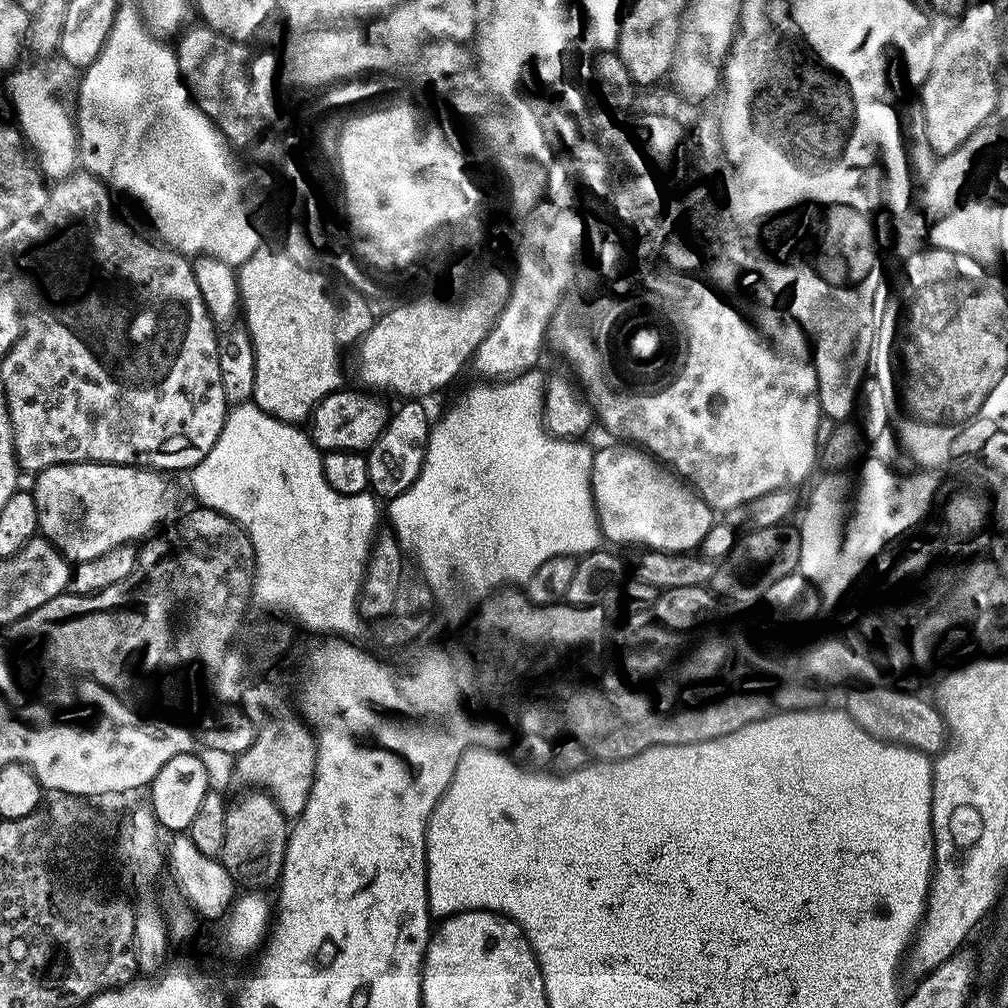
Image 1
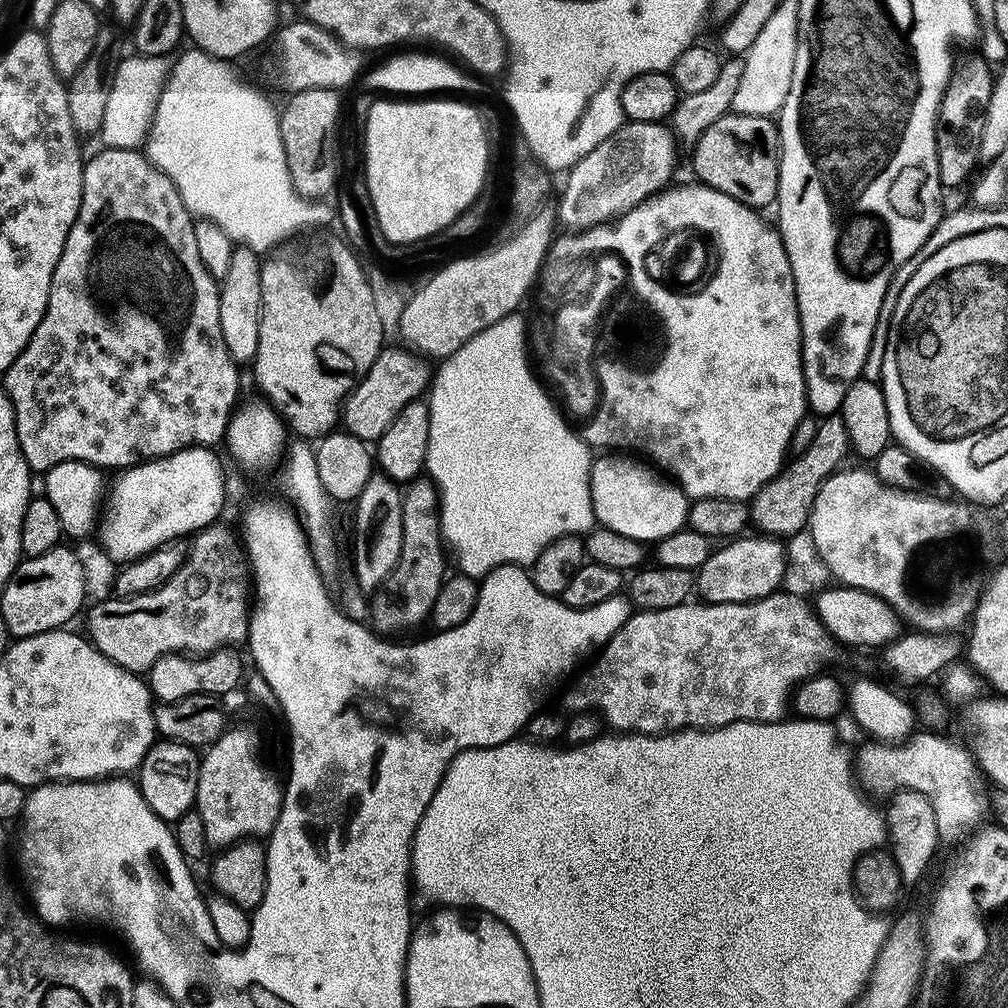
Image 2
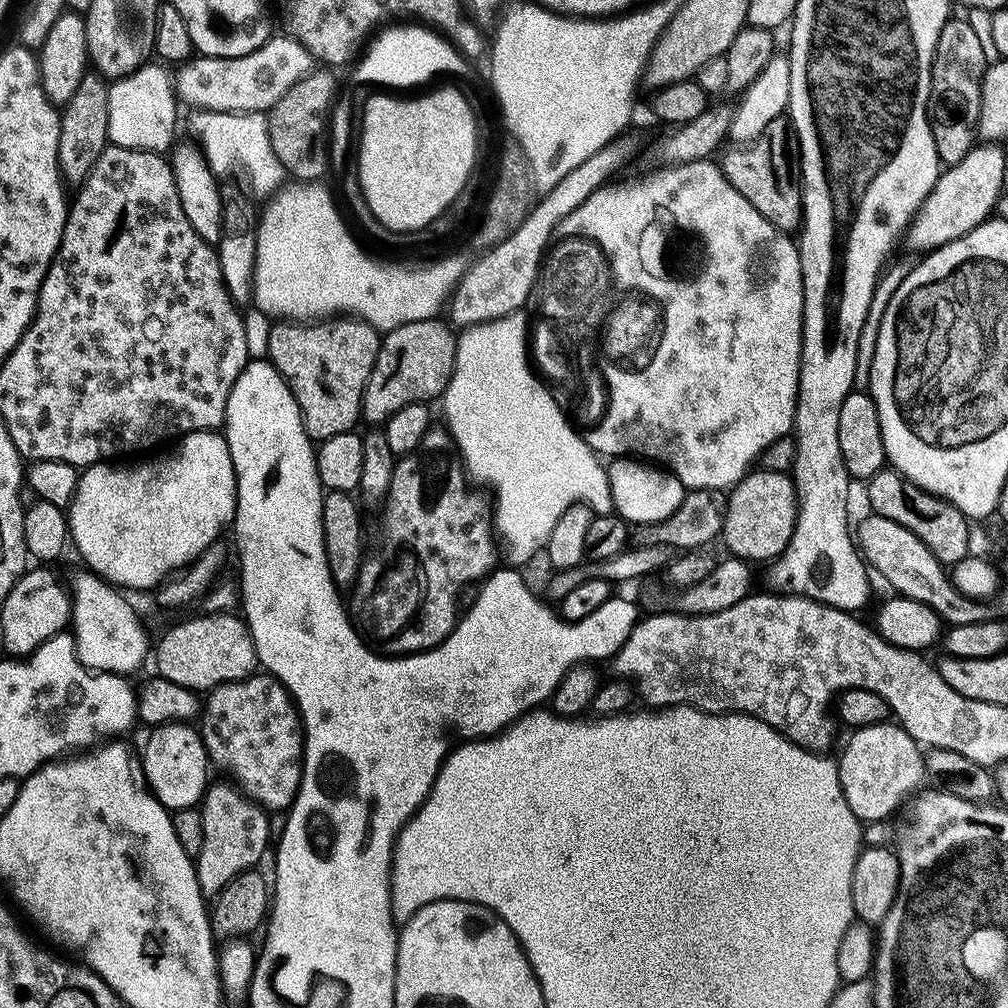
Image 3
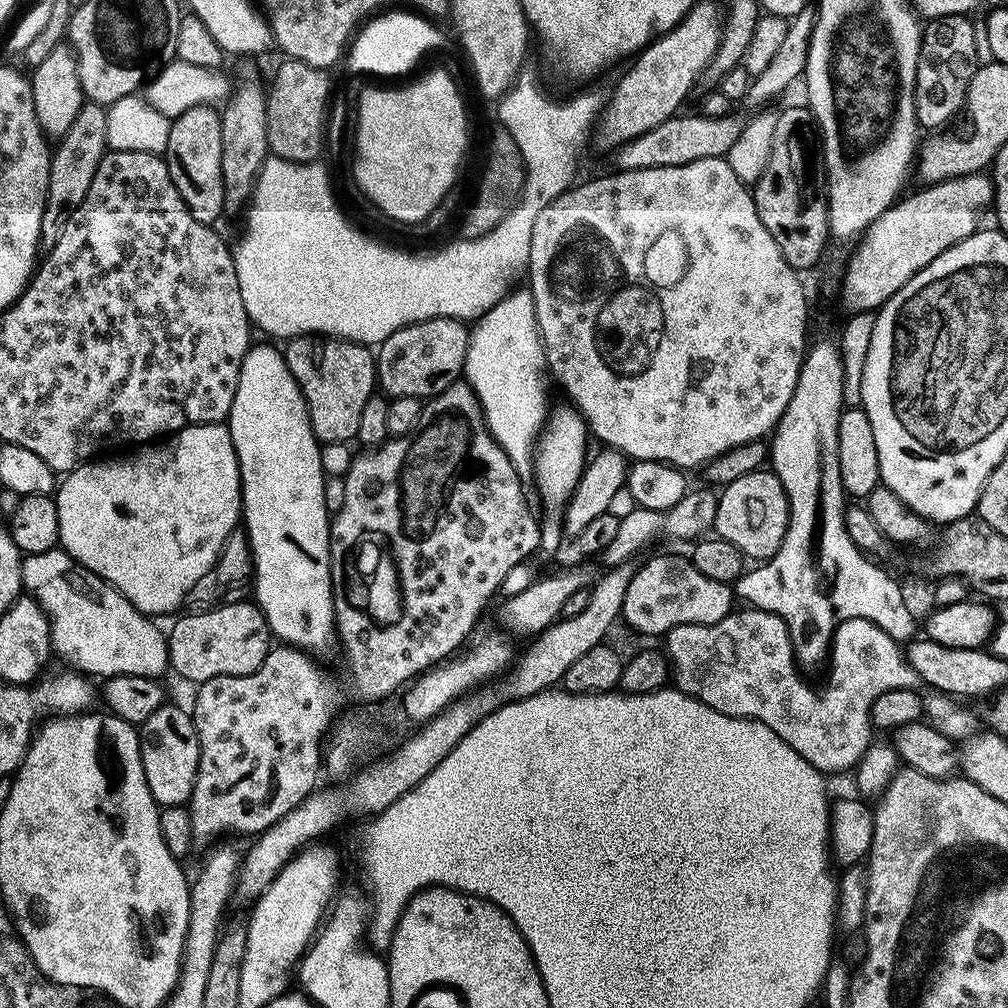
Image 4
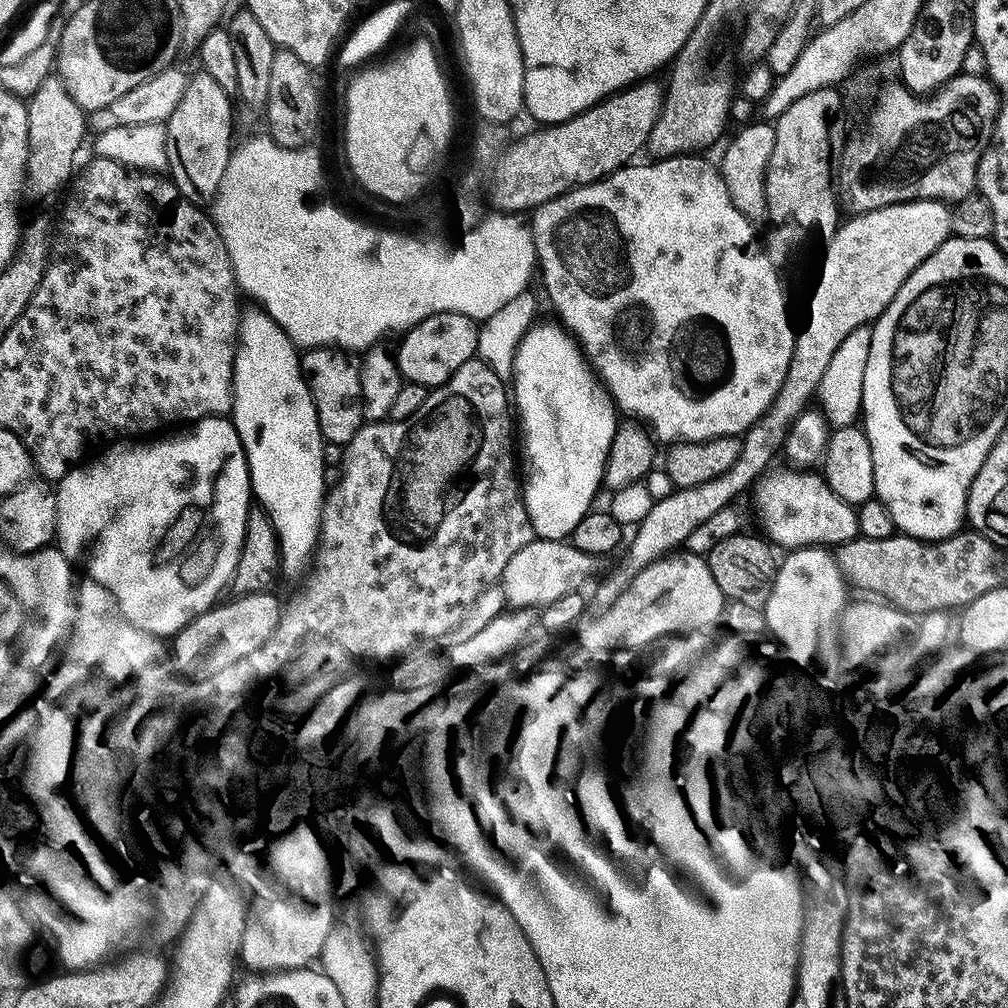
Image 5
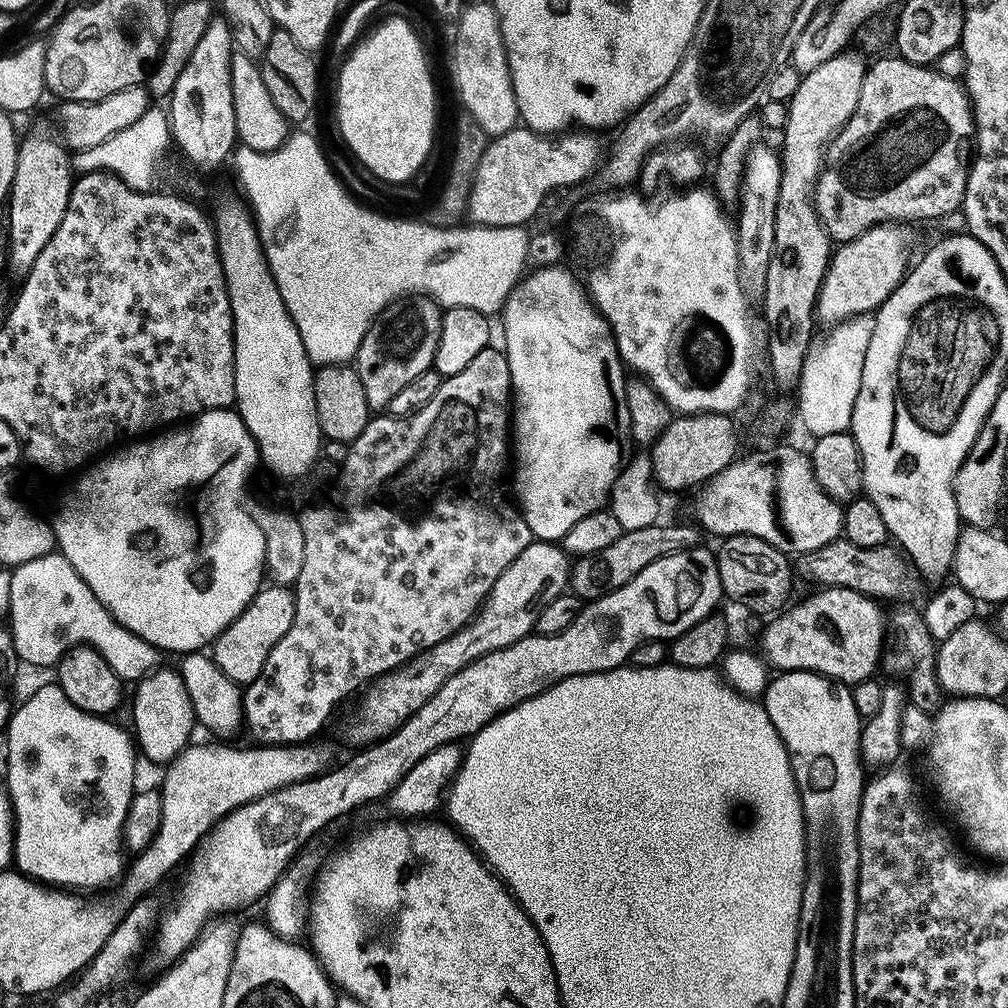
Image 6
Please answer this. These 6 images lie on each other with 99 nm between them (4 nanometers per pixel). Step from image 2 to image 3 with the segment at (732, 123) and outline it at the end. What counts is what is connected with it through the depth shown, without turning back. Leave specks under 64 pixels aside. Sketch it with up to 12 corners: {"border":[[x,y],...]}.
{"border":[[787,119],[747,148],[724,177],[780,232],[802,224],[798,152]]}

